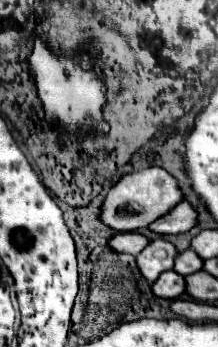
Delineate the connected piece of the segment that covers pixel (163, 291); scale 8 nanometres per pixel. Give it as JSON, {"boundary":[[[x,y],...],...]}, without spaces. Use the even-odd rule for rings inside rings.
{"boundary":[[[164,271],[154,283],[152,293],[160,299],[176,299],[184,295],[184,279],[174,271]]]}

